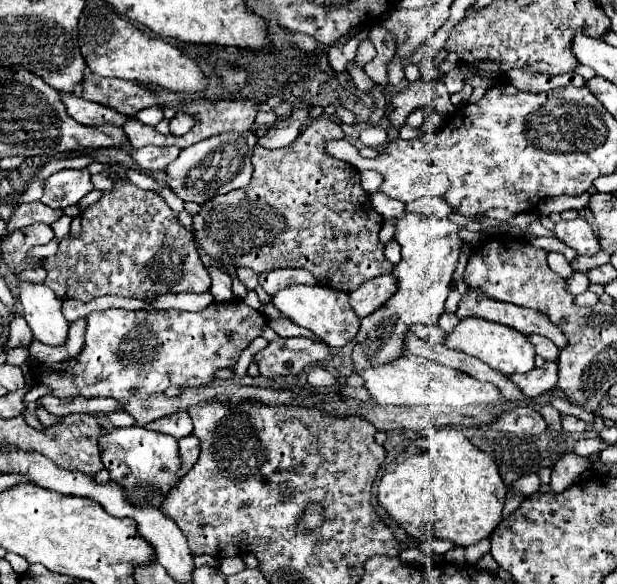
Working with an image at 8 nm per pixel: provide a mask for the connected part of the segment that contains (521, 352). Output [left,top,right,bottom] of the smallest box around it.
[445,319,535,375]

